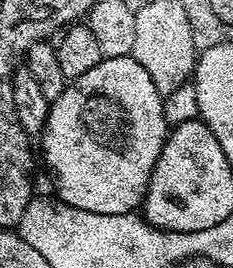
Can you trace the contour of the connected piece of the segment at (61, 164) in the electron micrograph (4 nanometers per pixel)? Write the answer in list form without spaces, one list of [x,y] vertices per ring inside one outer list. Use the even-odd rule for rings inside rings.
[[[133,55],[121,56],[120,58],[104,58],[88,74],[80,74],[75,80],[69,81],[66,89],[60,94],[60,98],[50,101],[50,113],[46,129],[42,131],[40,143],[42,143],[42,156],[54,175],[54,188],[58,191],[57,199],[68,207],[91,211],[94,214],[124,214],[134,212],[146,199],[146,187],[150,181],[152,170],[156,166],[156,158],[160,158],[160,150],[164,146],[168,135],[168,123],[166,124],[166,112],[162,109],[164,98],[156,90],[152,78],[148,78],[148,70],[136,62]]]

